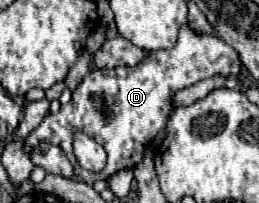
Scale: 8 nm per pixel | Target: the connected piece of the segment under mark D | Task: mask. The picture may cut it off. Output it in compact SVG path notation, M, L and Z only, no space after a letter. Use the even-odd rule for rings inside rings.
M185 24L181 26L179 40L171 50L149 52L149 56L145 56L141 64L123 66L123 68L117 68L117 72L115 69L91 70L73 92L71 102L61 106L59 114L47 114L43 122L31 132L31 136L25 140L25 152L31 152L37 146L37 142L49 140L51 144L63 148L69 162L73 164L75 176L81 178L85 184L91 186L95 180L107 180L115 172L133 168L141 162L147 144L157 136L157 132L161 130L159 126L165 126L165 120L171 108L169 104L175 92L211 76L239 76L241 68L243 64L239 60L239 54L229 44L225 44L219 36L197 34ZM93 94L97 94L99 100L95 100ZM103 104L113 104L111 106L113 120L109 122L101 112ZM73 130L83 130L105 148L107 166L101 174L89 174L77 164L73 156L73 146L71 146Z

